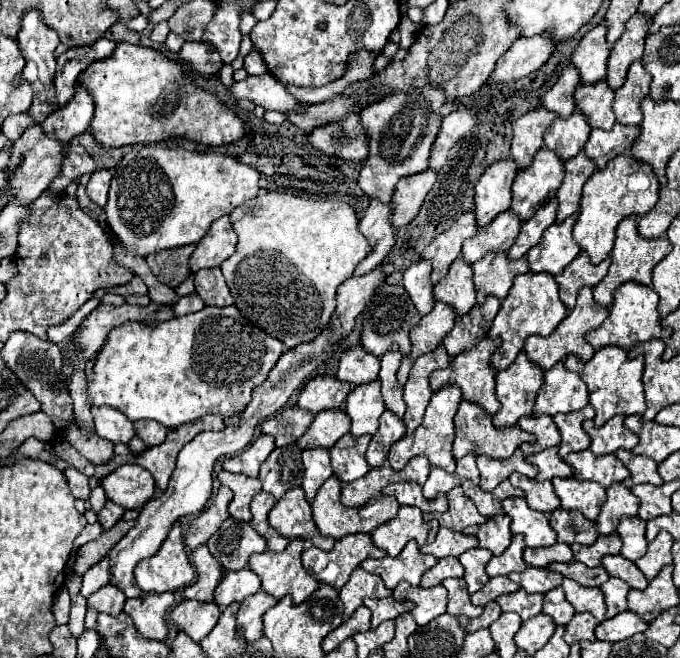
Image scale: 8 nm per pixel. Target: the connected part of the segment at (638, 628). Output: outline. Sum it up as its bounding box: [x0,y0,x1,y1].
[596,610,648,642]

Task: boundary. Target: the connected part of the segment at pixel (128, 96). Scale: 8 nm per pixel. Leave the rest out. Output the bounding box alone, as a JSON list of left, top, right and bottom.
[78,42,244,146]

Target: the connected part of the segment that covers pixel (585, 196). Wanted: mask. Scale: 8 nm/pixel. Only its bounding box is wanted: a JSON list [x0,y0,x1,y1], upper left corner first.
[572,156,658,264]

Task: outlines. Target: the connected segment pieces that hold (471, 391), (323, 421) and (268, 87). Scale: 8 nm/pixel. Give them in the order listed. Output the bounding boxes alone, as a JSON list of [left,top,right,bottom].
[[430,338,500,416],[296,410,350,450],[230,72,302,112]]

